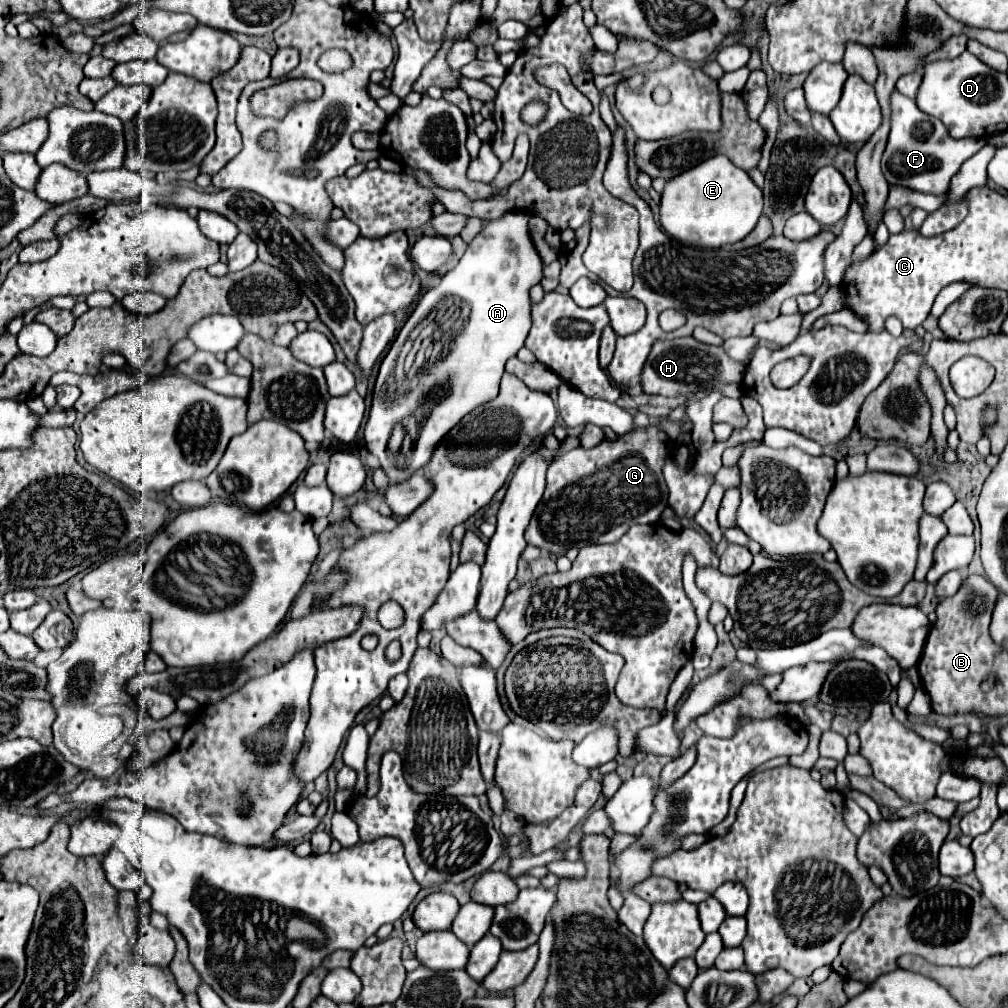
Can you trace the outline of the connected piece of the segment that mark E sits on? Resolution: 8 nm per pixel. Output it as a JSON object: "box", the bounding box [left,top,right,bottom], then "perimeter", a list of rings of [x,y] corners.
{"box":[659,156,763,248],"perimeter":[[[713,156],[697,166],[693,166],[689,172],[675,176],[665,184],[665,190],[661,194],[661,212],[659,222],[667,234],[671,234],[675,240],[699,246],[699,248],[721,248],[725,244],[735,244],[743,240],[757,224],[761,210],[763,210],[763,192],[755,186],[755,182],[749,178],[749,174],[741,168],[737,168],[729,158],[725,156]]]}

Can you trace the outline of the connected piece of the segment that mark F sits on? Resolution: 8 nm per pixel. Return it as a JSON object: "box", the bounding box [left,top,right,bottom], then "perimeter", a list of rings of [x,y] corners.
{"box":[881,90,987,196],"perimeter":[[[897,90],[893,92],[893,96],[889,96],[889,106],[891,132],[881,160],[881,168],[889,186],[903,186],[937,196],[945,194],[949,190],[951,176],[961,168],[961,164],[987,144],[985,138],[951,138],[941,120],[921,112],[911,98],[901,96]]]}

